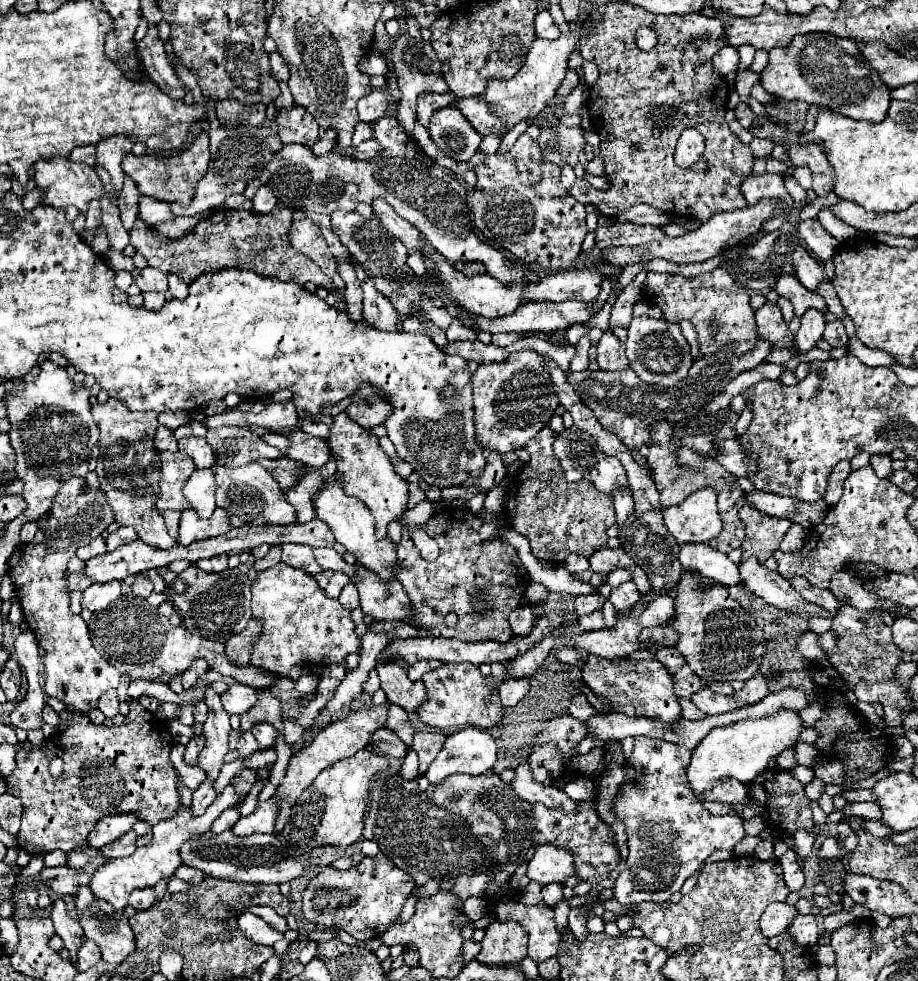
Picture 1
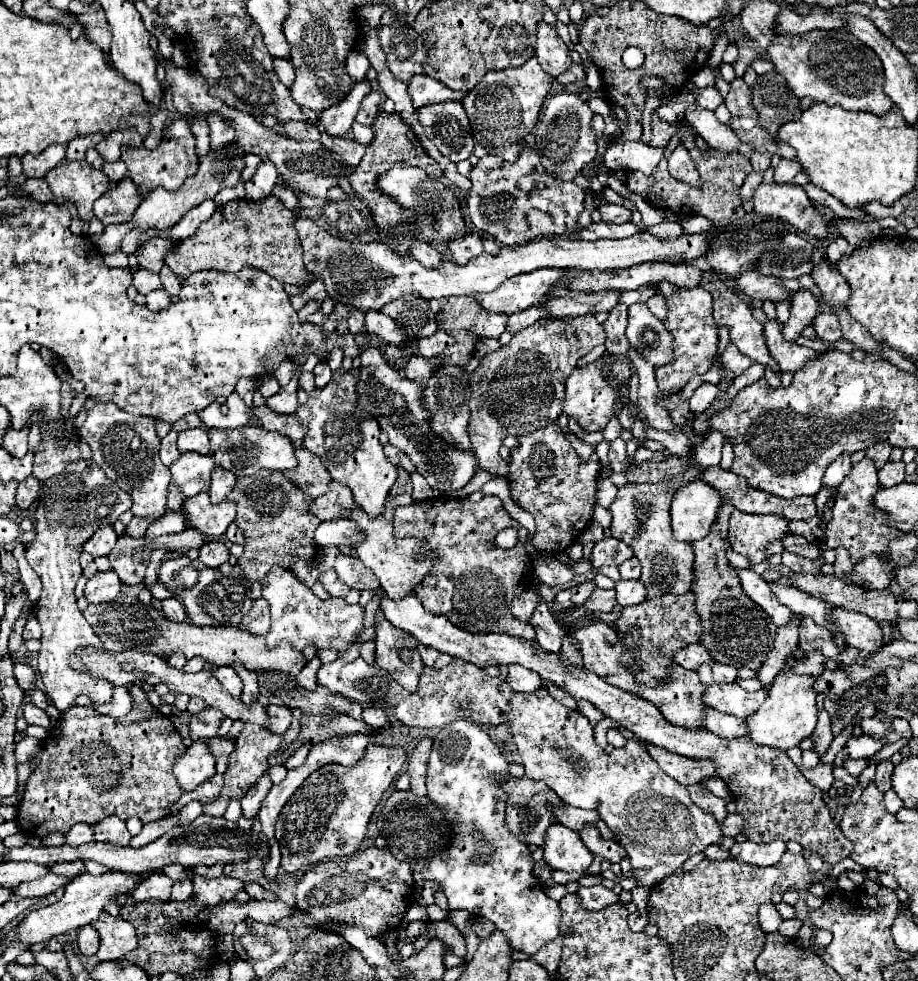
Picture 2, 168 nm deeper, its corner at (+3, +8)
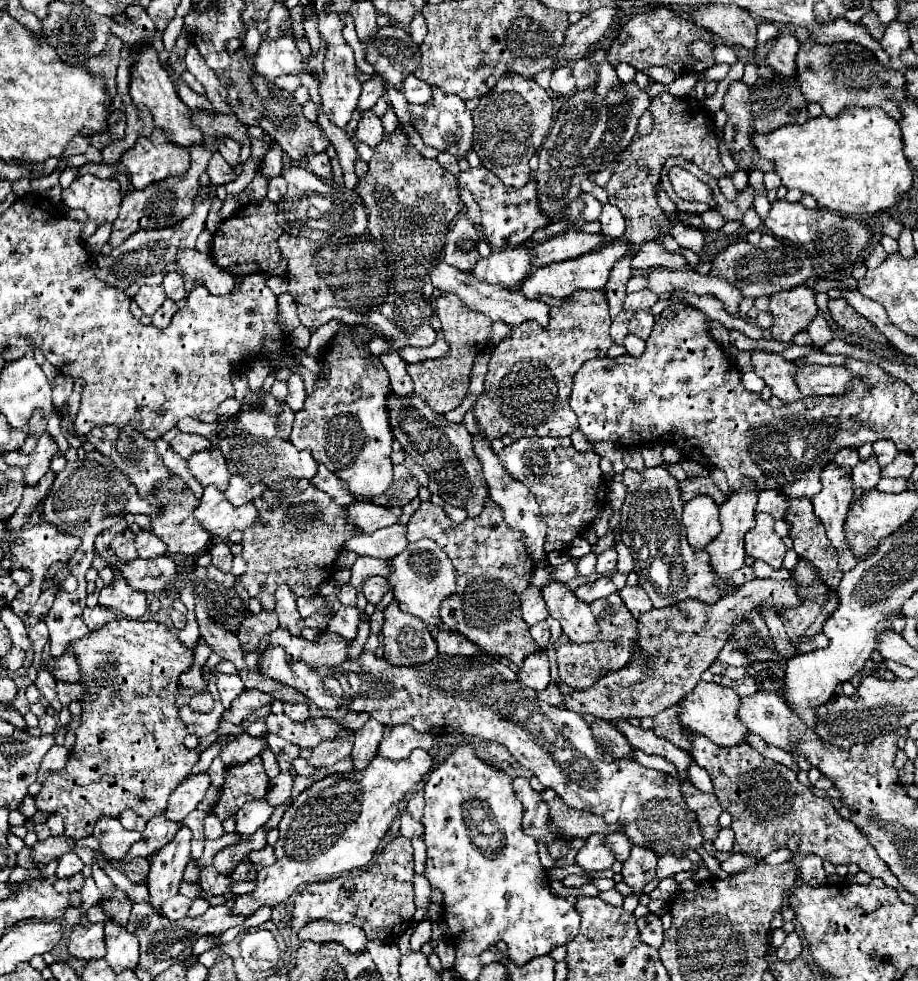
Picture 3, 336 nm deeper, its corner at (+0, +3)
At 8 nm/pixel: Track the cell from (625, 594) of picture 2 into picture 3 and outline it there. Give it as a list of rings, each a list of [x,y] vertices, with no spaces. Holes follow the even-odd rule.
[[[627,585],[627,587],[623,587],[623,589],[619,591],[619,595],[621,595],[623,603],[627,605],[627,609],[631,611],[631,615],[633,615],[635,619],[639,619],[641,613],[645,613],[645,611],[649,611],[649,609],[653,607],[647,591],[645,591],[641,585],[635,585],[635,587],[629,587],[629,585]]]

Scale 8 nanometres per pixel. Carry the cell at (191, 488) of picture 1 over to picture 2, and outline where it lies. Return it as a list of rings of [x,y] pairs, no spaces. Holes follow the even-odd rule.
[[[218,466],[216,472],[212,474],[212,480],[210,480],[210,490],[208,490],[210,500],[214,504],[224,502],[228,492],[234,488],[234,484],[236,484],[236,474],[232,474],[232,472],[228,472],[228,470]]]

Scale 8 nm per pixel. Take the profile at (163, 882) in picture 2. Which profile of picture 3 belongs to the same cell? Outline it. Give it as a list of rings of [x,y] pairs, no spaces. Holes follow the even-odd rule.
[[[177,893],[173,899],[167,899],[165,907],[161,907],[161,909],[163,909],[165,917],[169,917],[169,919],[181,919],[181,917],[185,917],[189,905],[191,905],[191,899]]]

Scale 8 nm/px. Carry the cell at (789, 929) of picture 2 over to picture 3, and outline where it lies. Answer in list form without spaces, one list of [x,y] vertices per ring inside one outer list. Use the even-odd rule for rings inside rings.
[[[793,931],[793,933],[789,933],[787,935],[787,939],[785,939],[785,943],[777,949],[777,957],[779,959],[785,959],[785,961],[791,961],[791,959],[795,959],[795,957],[799,957],[801,955],[801,939],[799,939],[799,935]]]

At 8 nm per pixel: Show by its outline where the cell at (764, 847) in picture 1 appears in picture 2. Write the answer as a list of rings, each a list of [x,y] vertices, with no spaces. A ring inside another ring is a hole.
[[[380,594],[380,600],[382,600],[380,608],[384,616],[396,628],[410,632],[418,642],[430,648],[458,656],[482,668],[522,664],[528,670],[534,670],[536,674],[540,674],[542,680],[548,680],[558,688],[566,690],[570,696],[592,702],[604,716],[616,720],[622,728],[632,730],[638,740],[652,742],[660,748],[666,748],[674,754],[682,754],[688,758],[712,760],[716,766],[716,772],[726,782],[732,794],[732,800],[736,802],[736,812],[744,818],[742,834],[750,842],[760,844],[760,842],[774,842],[774,840],[784,840],[784,842],[796,840],[798,844],[802,844],[804,850],[818,854],[826,864],[832,864],[832,866],[848,858],[850,852],[854,850],[854,844],[842,834],[840,826],[830,816],[830,808],[822,800],[820,788],[812,786],[804,778],[804,774],[796,768],[796,764],[788,758],[786,752],[774,750],[770,746],[754,744],[750,738],[726,740],[708,730],[686,730],[686,728],[674,726],[662,716],[662,712],[658,712],[658,708],[652,702],[604,682],[594,672],[588,672],[578,666],[562,666],[558,654],[548,654],[542,648],[536,650],[530,642],[522,638],[514,638],[506,634],[470,634],[454,626],[448,618],[442,618],[434,612],[424,610],[424,606],[414,594],[398,602],[386,598],[386,594]]]

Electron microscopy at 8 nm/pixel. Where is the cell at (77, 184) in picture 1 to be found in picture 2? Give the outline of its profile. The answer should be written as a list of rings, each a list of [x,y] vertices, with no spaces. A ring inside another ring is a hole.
[[[62,160],[46,174],[46,182],[54,196],[72,200],[78,206],[82,220],[94,218],[94,202],[108,190],[110,178],[102,170],[94,170],[86,160],[68,162]]]

